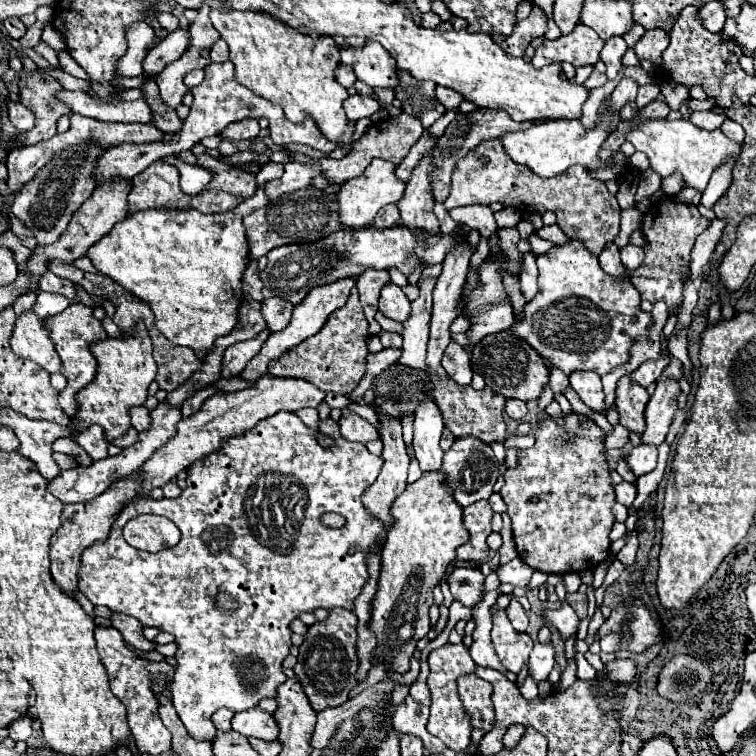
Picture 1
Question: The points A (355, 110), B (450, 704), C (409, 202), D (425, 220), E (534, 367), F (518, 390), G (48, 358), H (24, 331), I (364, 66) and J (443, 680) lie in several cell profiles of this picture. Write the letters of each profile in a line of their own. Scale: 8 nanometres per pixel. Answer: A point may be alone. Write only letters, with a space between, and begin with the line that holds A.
A
B J
C D
E F
G H
I

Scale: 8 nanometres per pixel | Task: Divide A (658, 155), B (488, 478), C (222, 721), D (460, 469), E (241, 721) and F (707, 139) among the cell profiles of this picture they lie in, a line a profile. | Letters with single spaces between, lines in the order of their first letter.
A F
B D
C
E

